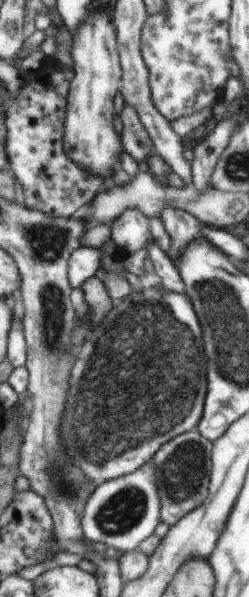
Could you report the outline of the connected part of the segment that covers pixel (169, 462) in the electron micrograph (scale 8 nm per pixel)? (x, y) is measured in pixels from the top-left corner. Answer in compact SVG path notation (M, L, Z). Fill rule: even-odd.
M188 431L164 445L164 457L156 465L161 520L177 525L192 510L202 506L210 493L214 443L199 431Z

